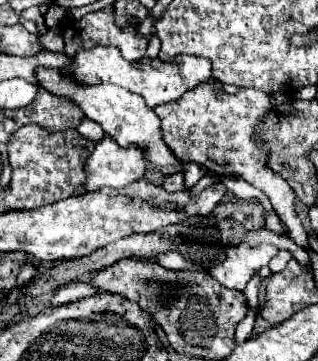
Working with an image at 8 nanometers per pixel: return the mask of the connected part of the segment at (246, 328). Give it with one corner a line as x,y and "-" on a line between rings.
248,311
246,319
242,319
242,323
238,323
234,338
236,345
243,344
246,342
246,339
250,337
250,333
252,333
252,327
254,327
254,317
256,317
256,313
254,313
254,311

